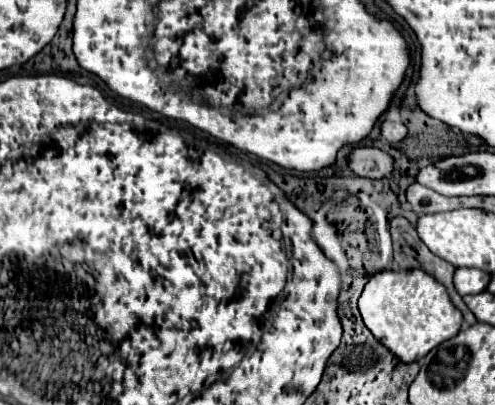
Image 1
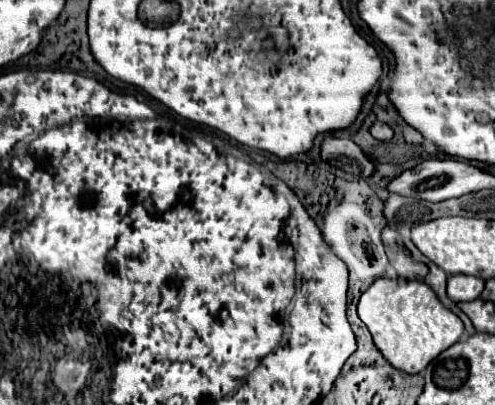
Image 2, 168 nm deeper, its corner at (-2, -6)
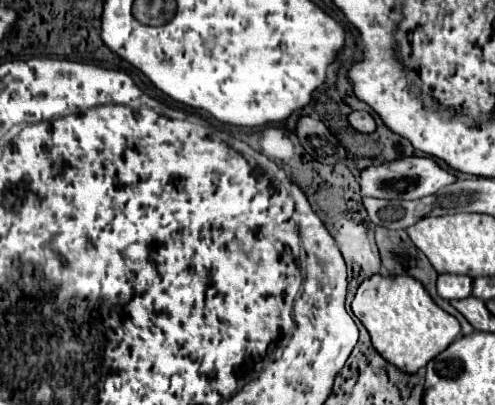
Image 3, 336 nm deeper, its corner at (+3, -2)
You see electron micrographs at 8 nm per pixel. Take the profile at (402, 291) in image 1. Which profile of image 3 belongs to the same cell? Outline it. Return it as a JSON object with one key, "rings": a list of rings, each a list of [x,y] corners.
{"rings":[[[372,275],[364,279],[352,301],[352,311],[368,329],[376,351],[404,373],[426,367],[436,353],[442,353],[460,335],[458,319],[440,309],[420,281],[408,275]]]}

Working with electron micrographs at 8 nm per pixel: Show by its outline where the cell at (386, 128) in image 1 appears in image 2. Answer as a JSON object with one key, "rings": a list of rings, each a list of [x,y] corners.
{"rings":[[[375,121],[375,123],[369,127],[369,133],[371,133],[375,139],[379,139],[379,141],[389,141],[389,139],[393,137],[391,127],[385,125],[385,123],[381,123],[381,121]]]}

